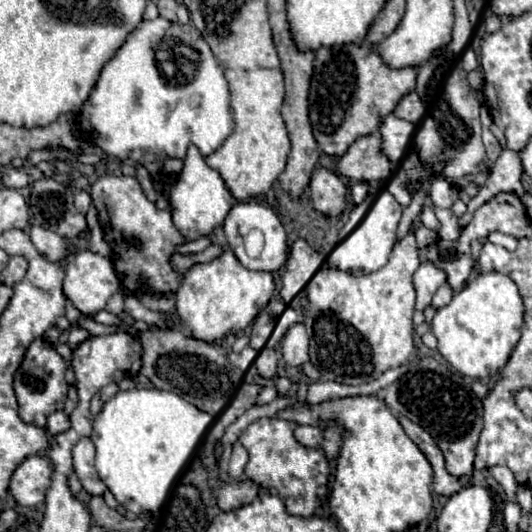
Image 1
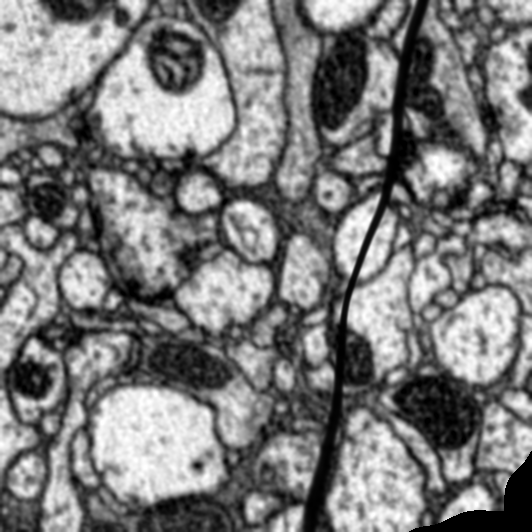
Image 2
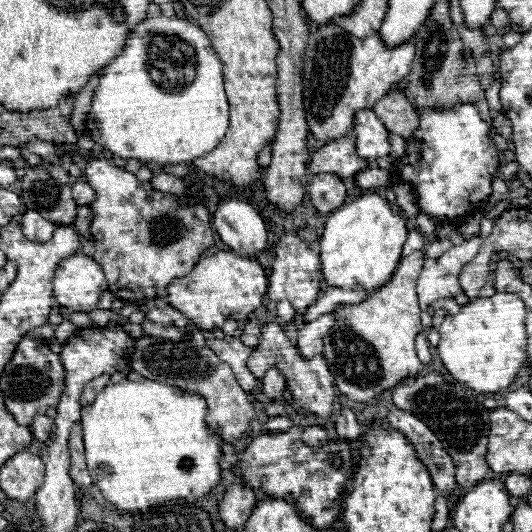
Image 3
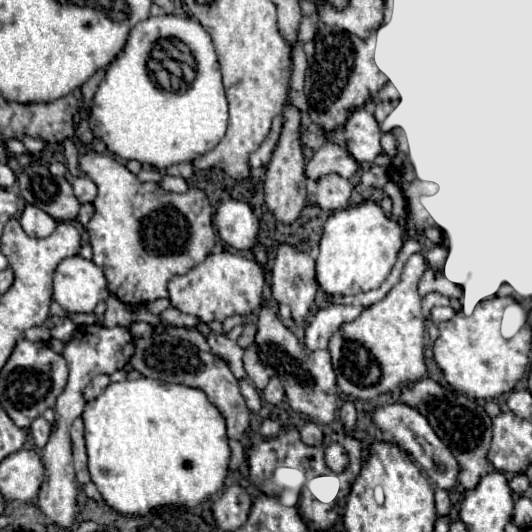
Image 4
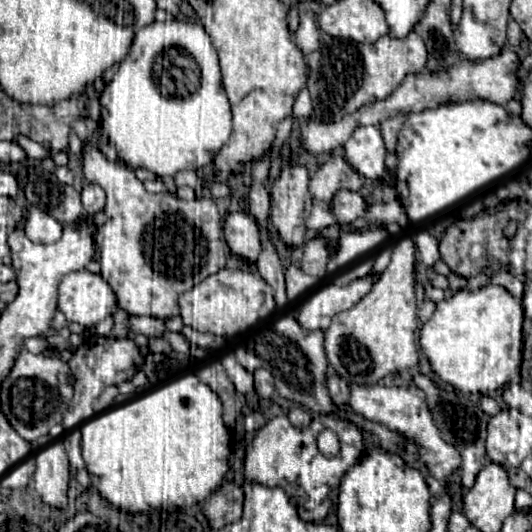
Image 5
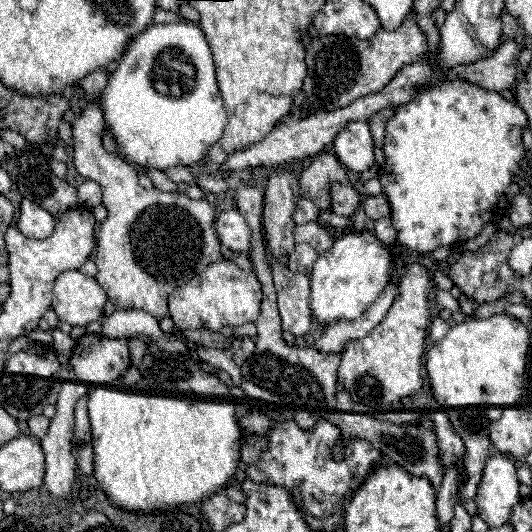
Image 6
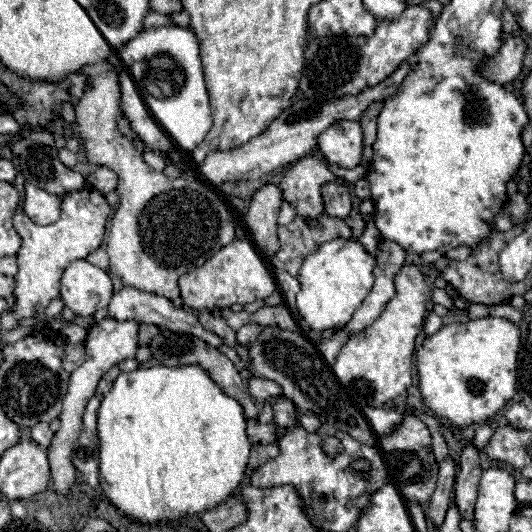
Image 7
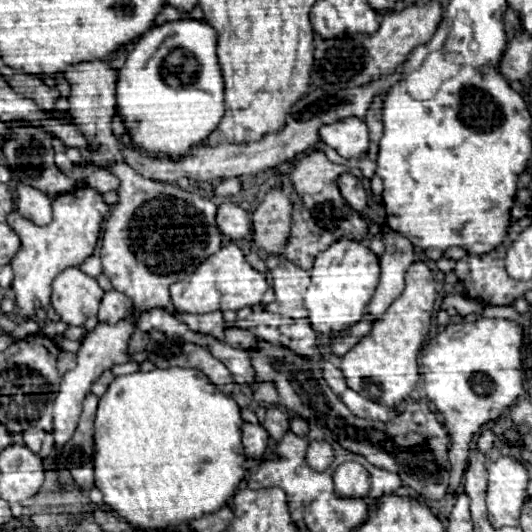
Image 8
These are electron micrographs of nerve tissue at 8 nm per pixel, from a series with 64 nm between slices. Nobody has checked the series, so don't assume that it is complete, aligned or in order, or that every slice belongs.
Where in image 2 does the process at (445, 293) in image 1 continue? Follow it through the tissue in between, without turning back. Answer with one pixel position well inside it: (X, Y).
(447, 299)

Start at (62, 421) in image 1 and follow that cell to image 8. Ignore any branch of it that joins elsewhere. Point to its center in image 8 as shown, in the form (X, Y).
(34, 437)

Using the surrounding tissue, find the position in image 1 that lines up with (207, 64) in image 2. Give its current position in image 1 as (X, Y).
(206, 66)

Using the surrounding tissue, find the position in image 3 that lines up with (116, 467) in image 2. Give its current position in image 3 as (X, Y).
(108, 466)

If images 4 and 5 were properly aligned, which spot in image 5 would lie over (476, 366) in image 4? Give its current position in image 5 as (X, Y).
(468, 354)

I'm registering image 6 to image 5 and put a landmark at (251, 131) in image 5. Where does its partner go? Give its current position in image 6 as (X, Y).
(246, 129)

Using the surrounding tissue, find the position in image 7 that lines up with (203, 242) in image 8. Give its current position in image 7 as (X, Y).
(215, 234)

